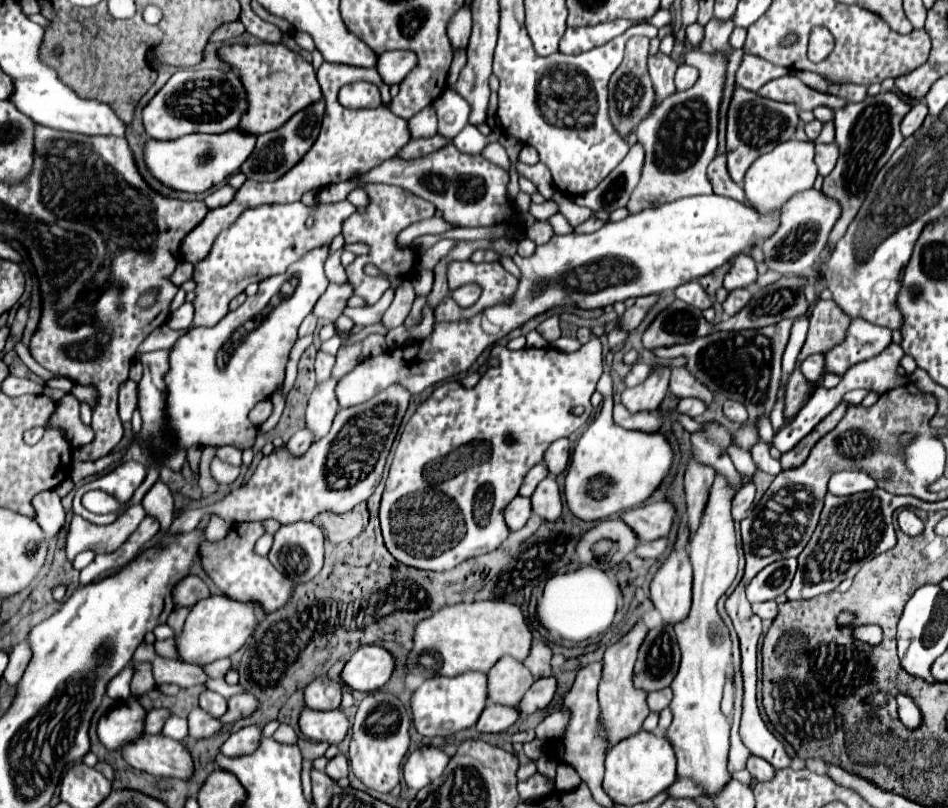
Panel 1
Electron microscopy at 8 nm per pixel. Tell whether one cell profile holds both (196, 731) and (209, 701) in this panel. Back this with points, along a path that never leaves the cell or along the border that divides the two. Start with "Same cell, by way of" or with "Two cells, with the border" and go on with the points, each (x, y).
Two cells, with the border (199, 706), (206, 713), (209, 713), (212, 717), (215, 717), (216, 719), (220, 720)

